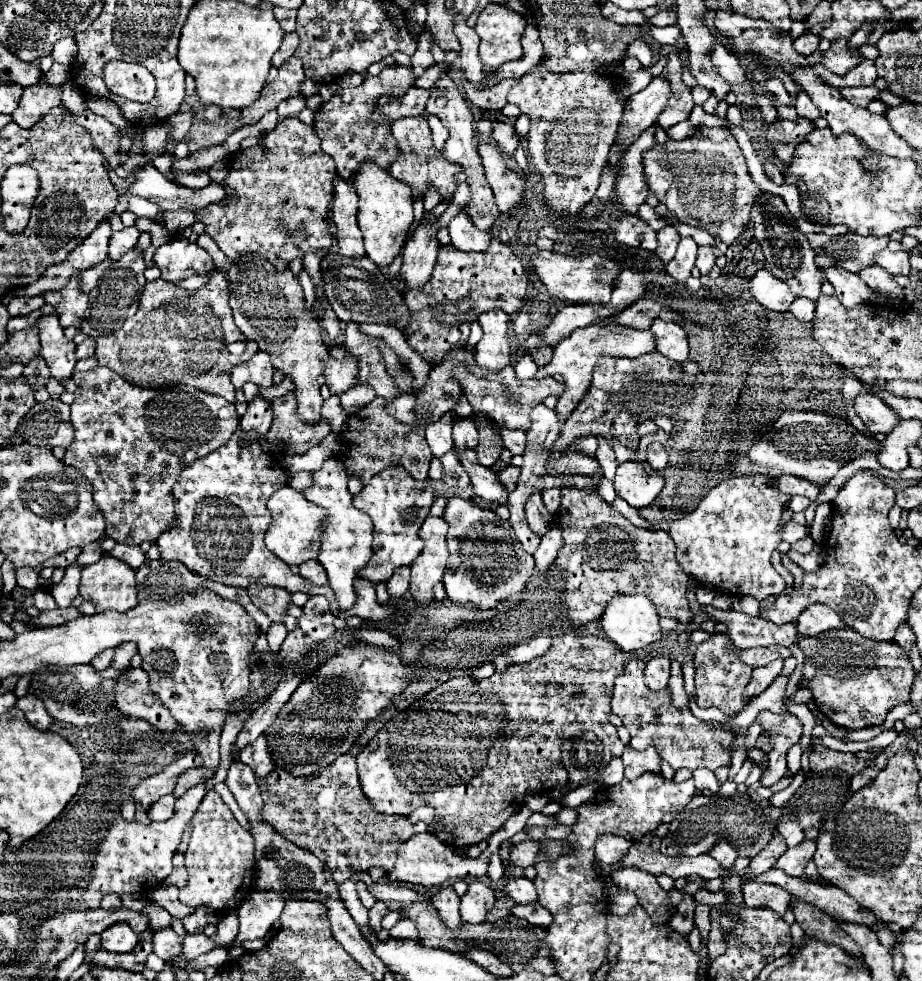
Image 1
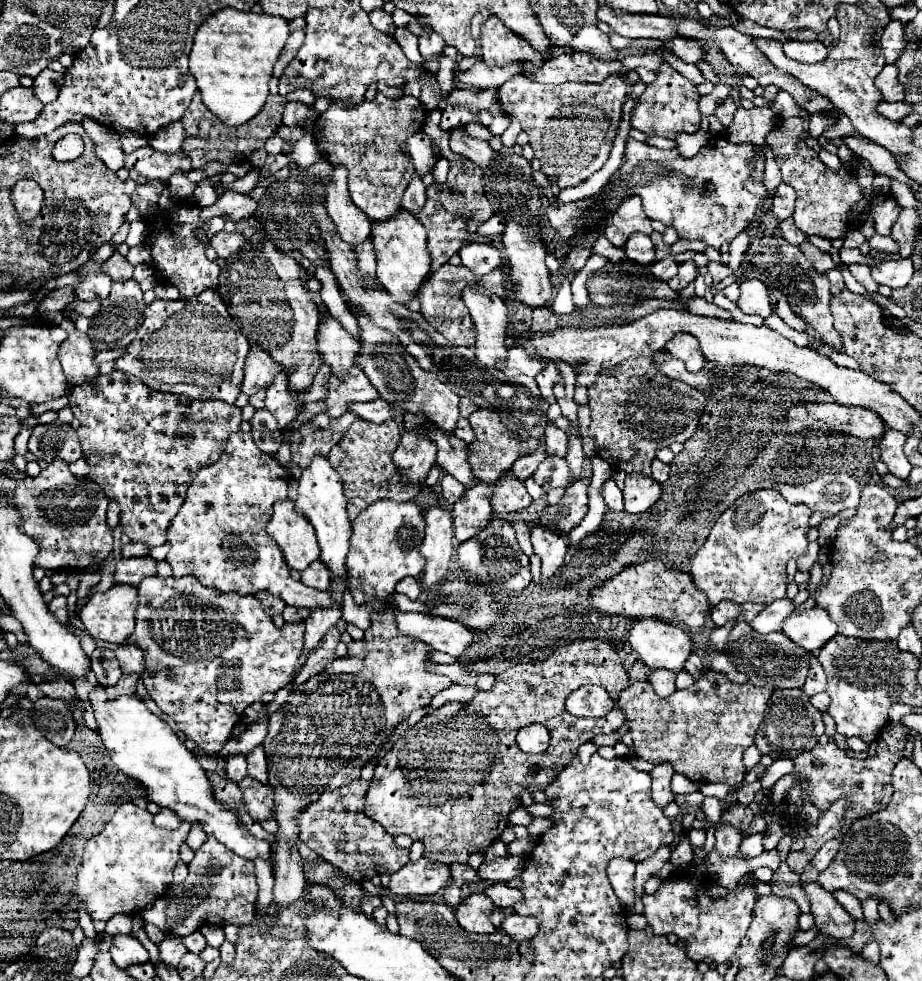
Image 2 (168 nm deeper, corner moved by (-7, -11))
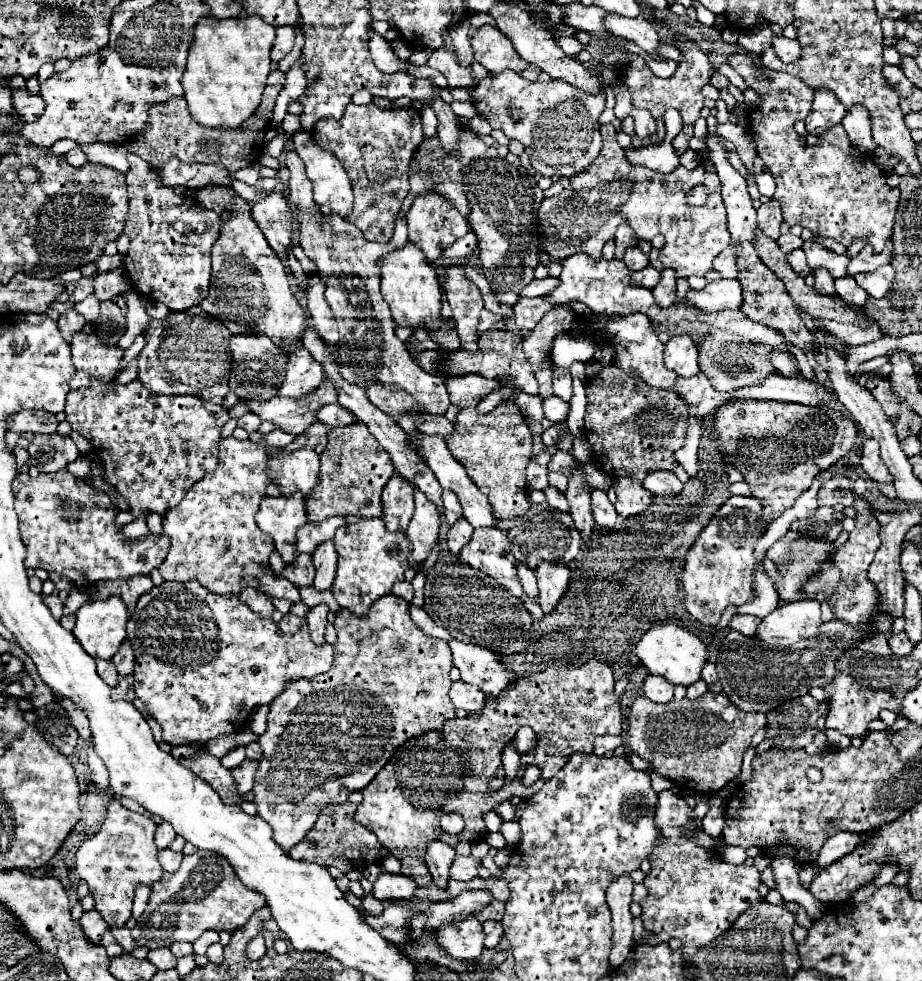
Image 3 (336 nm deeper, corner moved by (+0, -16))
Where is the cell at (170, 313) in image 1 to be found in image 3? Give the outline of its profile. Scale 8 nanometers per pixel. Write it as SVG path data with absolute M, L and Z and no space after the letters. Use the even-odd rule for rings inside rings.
M200 310L170 312L166 320L152 320L144 332L146 346L138 358L138 380L156 394L188 394L214 404L222 404L228 394L230 332L228 328Z

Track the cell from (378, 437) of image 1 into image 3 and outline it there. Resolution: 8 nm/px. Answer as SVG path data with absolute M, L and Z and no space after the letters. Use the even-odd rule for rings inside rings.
M360 422L346 428L332 428L328 446L320 454L320 484L306 500L308 522L320 522L333 516L360 516L378 518L382 514L380 492L394 474L394 464L380 444L370 436L368 428Z

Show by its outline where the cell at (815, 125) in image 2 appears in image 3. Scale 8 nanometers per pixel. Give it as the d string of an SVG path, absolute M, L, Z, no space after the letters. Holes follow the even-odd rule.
M818 88L814 92L812 110L806 118L806 128L810 134L818 136L828 128L840 124L844 114L846 114L846 108L840 104L840 100L836 100L834 92L828 88Z

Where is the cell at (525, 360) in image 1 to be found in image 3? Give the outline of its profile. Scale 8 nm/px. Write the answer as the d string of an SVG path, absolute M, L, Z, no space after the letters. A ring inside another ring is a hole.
M550 396L548 400L544 400L544 414L552 424L558 424L560 420L568 418L568 404L558 396Z

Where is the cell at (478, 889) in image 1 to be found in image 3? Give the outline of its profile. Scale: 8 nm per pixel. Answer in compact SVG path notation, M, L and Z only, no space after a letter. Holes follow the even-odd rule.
M468 916L462 922L448 924L436 934L436 940L438 940L438 946L444 948L450 958L456 958L468 964L476 964L484 950L484 932L476 916Z

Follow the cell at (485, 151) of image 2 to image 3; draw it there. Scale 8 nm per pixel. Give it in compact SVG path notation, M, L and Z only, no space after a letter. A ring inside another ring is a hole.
M436 96L436 100L432 100L432 110L436 112L438 118L438 136L442 146L450 152L452 146L458 144L460 140L460 130L458 130L458 122L456 122L456 114L452 112L450 104L446 104L440 96Z

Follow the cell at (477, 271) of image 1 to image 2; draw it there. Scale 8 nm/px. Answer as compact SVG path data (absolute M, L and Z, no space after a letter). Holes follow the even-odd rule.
M445 263L439 271L435 271L429 279L423 281L417 297L421 303L421 313L423 317L439 331L447 337L447 341L451 345L463 345L463 347L471 347L475 345L475 327L471 323L471 315L461 299L463 287L469 285L481 285L492 293L502 297L507 293L507 283L505 283L505 275L507 275L507 267L497 267L495 271L491 271L489 275L485 275L483 279L475 279L475 273L467 267L453 267L449 263Z

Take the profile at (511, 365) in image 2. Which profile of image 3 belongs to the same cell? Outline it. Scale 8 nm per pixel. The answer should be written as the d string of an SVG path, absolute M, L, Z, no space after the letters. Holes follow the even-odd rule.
M464 374L464 376L456 376L456 378L446 378L444 384L448 388L448 396L450 396L452 404L458 408L476 406L492 390L500 388L498 380L488 380L478 374Z

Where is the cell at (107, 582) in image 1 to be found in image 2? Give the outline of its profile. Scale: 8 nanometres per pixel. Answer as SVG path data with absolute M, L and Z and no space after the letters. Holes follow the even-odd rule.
M113 585L105 593L93 593L79 615L91 637L123 643L135 627L137 601L135 587Z

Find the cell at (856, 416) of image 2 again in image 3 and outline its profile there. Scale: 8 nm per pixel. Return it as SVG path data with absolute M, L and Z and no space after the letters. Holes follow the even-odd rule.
M730 400L728 404L720 404L712 418L716 448L744 476L744 482L752 488L752 496L764 504L764 526L786 508L792 508L796 498L810 488L814 476L848 454L858 434L856 424L832 408L810 408L774 400Z

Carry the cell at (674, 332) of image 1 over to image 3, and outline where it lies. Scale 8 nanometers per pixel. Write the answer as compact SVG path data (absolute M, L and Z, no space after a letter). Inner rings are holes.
M672 336L664 348L664 364L682 378L698 372L698 350L690 336Z

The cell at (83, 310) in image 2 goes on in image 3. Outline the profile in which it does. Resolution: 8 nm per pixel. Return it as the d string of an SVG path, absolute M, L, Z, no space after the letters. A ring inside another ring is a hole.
M74 308L64 312L64 314L60 314L60 318L58 318L58 328L60 328L60 332L62 332L62 336L64 336L64 340L68 344L72 340L72 336L76 332L80 332L84 326L86 326L86 320Z

